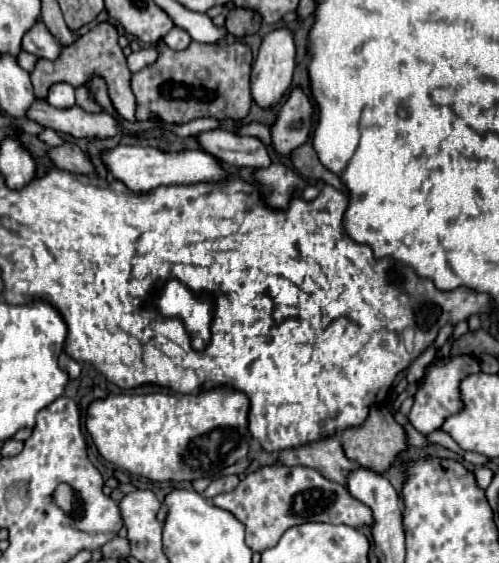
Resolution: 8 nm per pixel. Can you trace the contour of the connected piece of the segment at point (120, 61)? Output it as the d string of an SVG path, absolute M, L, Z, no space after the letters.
M100 23L96 29L88 31L80 39L76 39L74 45L62 47L62 55L56 61L40 59L36 63L36 67L34 67L34 71L30 73L36 99L46 99L46 93L48 93L48 89L54 83L64 81L64 83L70 83L72 87L80 87L82 83L90 81L94 75L102 75L108 81L108 93L110 93L110 99L112 99L116 111L124 119L134 121L136 119L134 117L134 113L136 113L136 99L134 99L134 93L132 93L132 87L130 87L132 73L130 73L130 69L126 65L126 57L124 57L120 45L118 45L118 31L110 23Z

